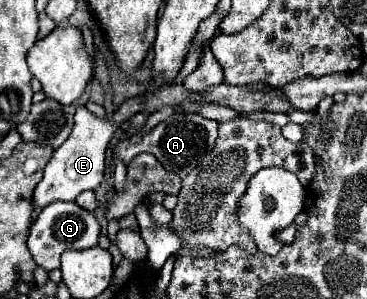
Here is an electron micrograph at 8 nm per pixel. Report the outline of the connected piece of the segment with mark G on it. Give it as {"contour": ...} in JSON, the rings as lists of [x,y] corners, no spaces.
{"contour":[[[54,201],[42,209],[42,213],[36,217],[34,225],[30,227],[28,235],[28,249],[34,257],[34,261],[44,269],[44,271],[54,271],[60,269],[60,255],[62,251],[68,249],[90,249],[98,245],[100,237],[100,223],[96,217],[78,207],[74,201]]]}

